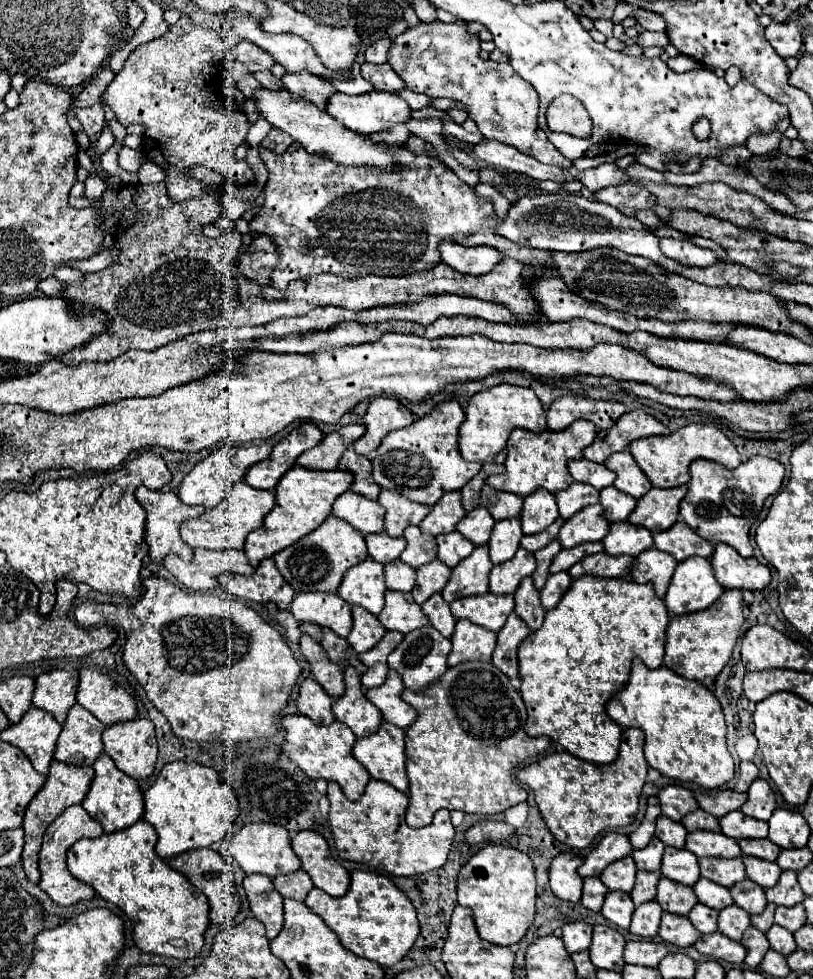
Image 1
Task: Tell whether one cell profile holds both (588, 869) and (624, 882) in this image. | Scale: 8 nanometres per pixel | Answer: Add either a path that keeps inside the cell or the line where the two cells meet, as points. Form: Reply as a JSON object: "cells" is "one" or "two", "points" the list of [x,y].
{"cells":"two","points":[[599,877],[608,865],[631,855]]}

